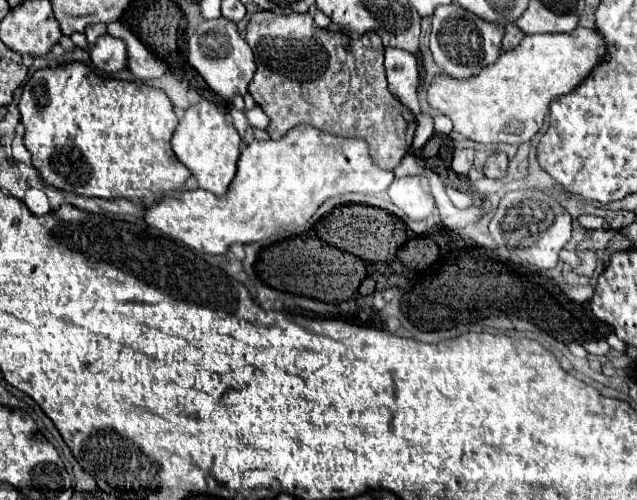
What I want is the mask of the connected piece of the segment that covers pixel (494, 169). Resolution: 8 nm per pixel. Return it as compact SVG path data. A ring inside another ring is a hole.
M493 153L493 155L487 157L483 173L489 179L503 179L507 175L507 167L509 167L507 155L505 153Z

